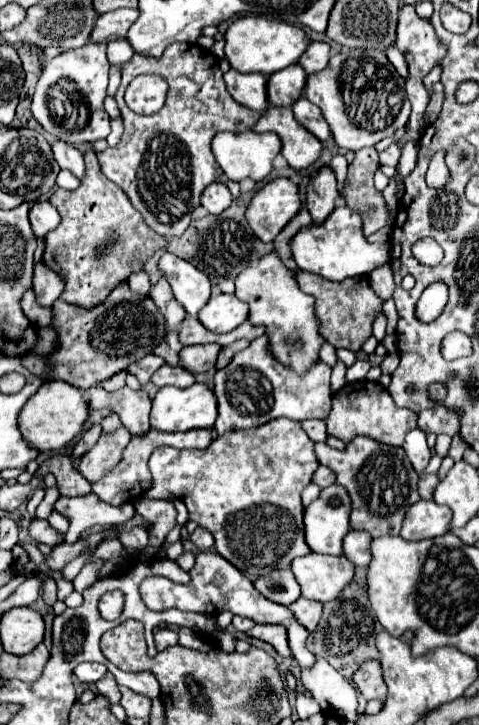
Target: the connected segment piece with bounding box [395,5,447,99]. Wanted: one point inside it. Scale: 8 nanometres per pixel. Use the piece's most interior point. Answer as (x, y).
(416, 39)

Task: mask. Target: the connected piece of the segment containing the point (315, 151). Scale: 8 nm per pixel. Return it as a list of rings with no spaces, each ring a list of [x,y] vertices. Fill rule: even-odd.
[[[269,107],[261,119],[253,125],[253,131],[273,131],[283,143],[283,157],[293,169],[309,167],[321,153],[321,141],[313,137],[303,125],[299,125],[291,113],[291,107]]]

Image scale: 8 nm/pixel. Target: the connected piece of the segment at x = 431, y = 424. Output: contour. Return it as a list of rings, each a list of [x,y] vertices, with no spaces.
[[[435,405],[419,413],[419,427],[425,433],[445,433],[453,437],[461,429],[461,413],[457,413],[457,409],[445,409],[445,405]]]

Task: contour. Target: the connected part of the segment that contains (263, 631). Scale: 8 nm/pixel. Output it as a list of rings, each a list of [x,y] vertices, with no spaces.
[[[255,625],[253,629],[247,631],[247,635],[271,643],[283,657],[291,655],[291,649],[287,645],[287,629],[283,625]]]

